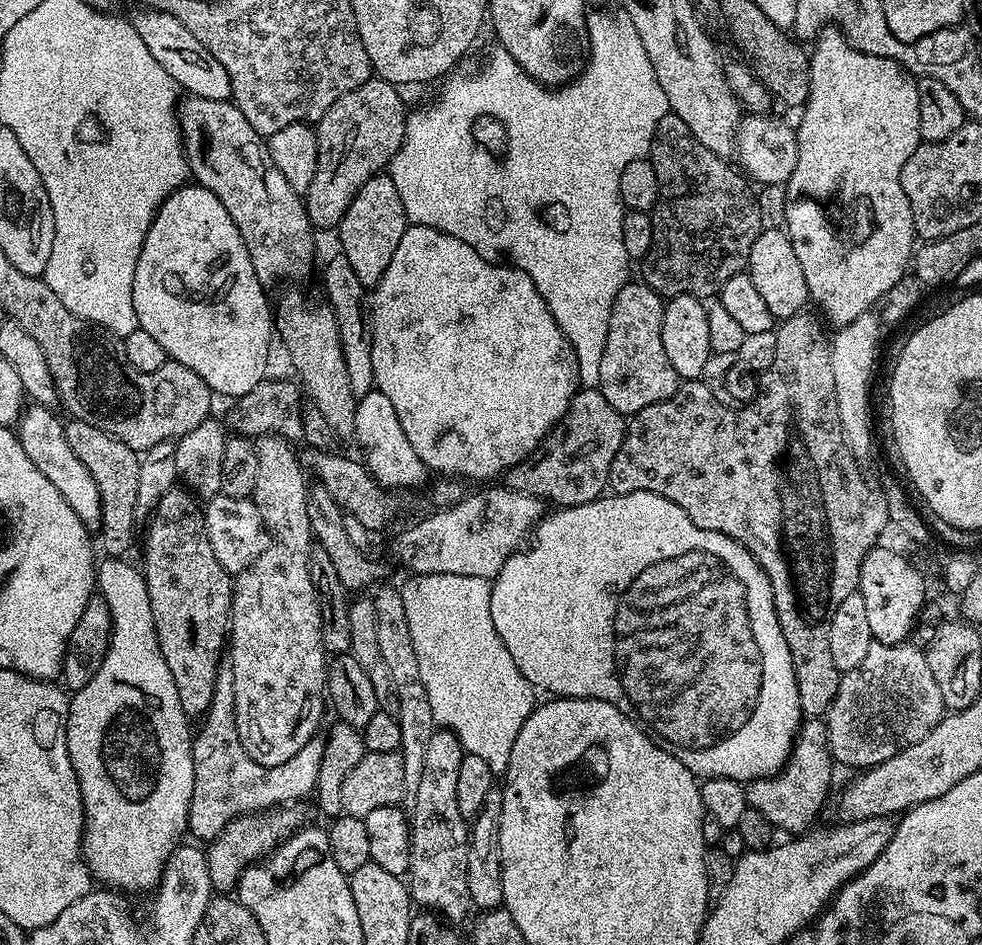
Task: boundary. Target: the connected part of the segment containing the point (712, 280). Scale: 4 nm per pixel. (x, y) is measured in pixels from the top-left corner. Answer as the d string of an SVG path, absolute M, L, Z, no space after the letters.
M669 114L658 122L652 139L650 159L658 176L660 199L650 213L654 226L654 242L650 242L650 250L642 261L643 283L665 298L715 297L720 287L730 278L734 278L734 274L747 269L750 246L754 246L754 238L758 238L762 230L759 199L754 192L752 196L748 189L749 181L735 167L732 169L725 157L706 150L706 146L702 146L702 142L698 142L698 138L690 134L686 122L682 122L682 118L677 116Z

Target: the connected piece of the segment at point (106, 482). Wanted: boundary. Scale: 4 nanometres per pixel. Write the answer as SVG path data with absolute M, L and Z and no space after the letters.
M69 419L64 425L66 442L78 454L82 466L90 470L94 482L98 482L98 494L102 494L102 522L98 533L98 544L104 547L103 555L108 558L124 558L129 554L132 543L137 543L138 523L134 516L135 498L138 489L138 474L141 457L126 442L118 442L106 430L98 430L98 426L90 426L90 422Z

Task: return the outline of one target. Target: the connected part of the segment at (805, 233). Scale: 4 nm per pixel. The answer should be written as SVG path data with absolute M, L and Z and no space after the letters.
M829 26L816 37L810 48L810 94L799 113L800 125L795 125L796 145L798 146L798 162L794 162L794 174L790 174L784 189L784 228L790 242L794 246L794 254L798 254L798 262L802 262L802 274L806 274L806 286L813 305L824 311L823 319L829 320L832 326L843 326L854 322L862 314L873 311L883 301L884 295L901 280L909 271L910 261L914 256L914 245L917 243L916 227L910 210L910 198L902 190L900 175L902 166L914 154L916 147L922 143L918 130L918 86L917 77L904 68L898 61L888 57L875 57L874 54L859 52L835 26Z

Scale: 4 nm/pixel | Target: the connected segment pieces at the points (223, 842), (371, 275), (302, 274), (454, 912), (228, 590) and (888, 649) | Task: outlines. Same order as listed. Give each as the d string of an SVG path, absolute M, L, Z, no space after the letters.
M280 806L275 810L258 812L251 816L240 816L236 820L230 821L222 830L222 834L218 834L206 848L210 882L213 889L235 889L239 885L240 875L244 871L275 852L280 841L288 839L301 827L302 821L300 821L299 814L295 812L296 810L292 806Z
M386 174L370 177L358 190L354 202L350 202L350 210L338 225L340 232L339 251L350 262L358 282L366 289L375 289L377 282L386 274L386 266L390 266L390 258L394 258L394 250L398 250L398 242L402 242L402 234L410 226L406 210L402 206L402 198L398 198L398 190L394 182Z
M188 94L179 101L178 119L180 122L180 136L184 139L184 154L188 157L188 167L191 175L194 177L195 183L201 184L206 190L213 192L218 198L218 202L222 202L222 206L226 206L226 214L230 214L230 218L234 218L234 226L238 226L238 234L242 234L242 242L246 242L246 254L250 254L250 262L254 262L254 274L258 274L260 283L271 286L271 284L278 283L279 280L306 279L312 272L312 259L316 256L316 240L312 237L314 229L311 222L308 221L308 211L304 208L301 193L295 192L290 186L290 182L286 182L282 170L278 170L278 166L274 166L274 158L270 158L267 143L257 134L254 126L250 126L250 122L246 122L246 114L242 114L242 110L238 110L238 106L231 99L207 100L201 96Z
M447 730L433 731L430 742L426 745L424 769L418 782L418 790L410 797L410 866L407 879L410 881L413 905L427 910L445 921L469 919L468 911L474 905L470 890L466 886L466 858L468 857L469 821L462 818L458 811L458 766L462 766L465 750L453 732Z
M180 486L172 487L153 509L146 524L148 533L145 536L143 533L142 536L142 571L150 594L150 610L154 610L154 626L162 658L166 658L170 674L174 674L174 686L178 686L178 702L182 702L182 710L189 718L203 717L214 698L216 674L222 667L220 656L222 660L226 652L226 641L230 636L234 583L222 562L218 562L218 558L214 556L214 546L210 546L208 533L204 530L204 514L201 505L196 505L196 502L197 497L191 491Z
M873 642L866 650L866 658L854 666L854 670L840 677L838 694L828 708L828 745L832 759L837 765L850 764L858 770L873 768L876 764L894 758L906 746L926 738L934 726L946 715L942 690L934 682L934 673L930 670L925 649L912 642L902 644L878 644Z

